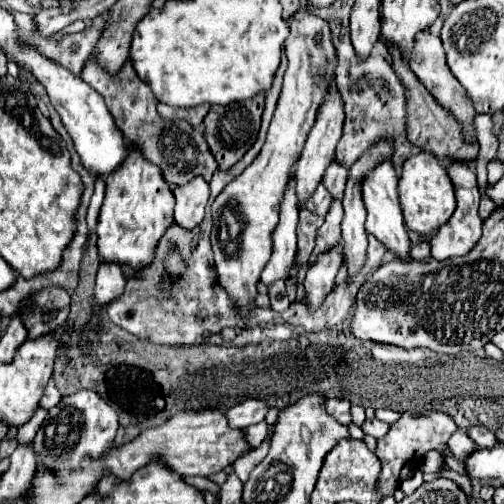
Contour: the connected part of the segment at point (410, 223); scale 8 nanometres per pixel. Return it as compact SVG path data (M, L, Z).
M422 151L404 163L404 171L398 181L398 189L400 189L402 211L404 211L404 223L408 229L412 229L416 233L422 233L422 235L434 233L440 225L444 225L452 217L452 213L456 209L452 181L448 177L442 161L438 157L434 157L432 153Z

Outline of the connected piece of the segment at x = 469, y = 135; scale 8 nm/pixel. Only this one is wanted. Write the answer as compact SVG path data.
M422 31L414 37L414 47L410 51L410 69L424 83L424 87L436 97L436 101L442 101L442 105L446 105L446 109L450 109L454 113L454 117L458 119L462 129L466 129L466 139L476 141L474 127L472 127L472 119L476 117L474 107L470 105L470 101L466 101L466 93L462 93L462 85L458 85L458 81L454 81L450 69L446 69L446 53L442 49L440 37L430 35L428 31Z

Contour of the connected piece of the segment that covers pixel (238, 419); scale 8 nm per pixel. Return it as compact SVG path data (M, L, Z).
M248 399L248 401L228 409L226 411L226 421L232 429L246 429L254 423L260 423L264 419L266 411L268 411L268 407L262 401Z

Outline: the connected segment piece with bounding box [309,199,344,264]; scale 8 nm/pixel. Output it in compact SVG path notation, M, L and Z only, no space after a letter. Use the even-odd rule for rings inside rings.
M332 199L332 205L328 209L328 215L324 217L324 225L320 227L318 231L318 237L316 237L316 249L311 253L309 257L309 263L314 263L314 259L324 253L326 249L334 247L334 245L340 245L342 241L342 229L340 229L340 223L342 223L342 201L340 199Z

